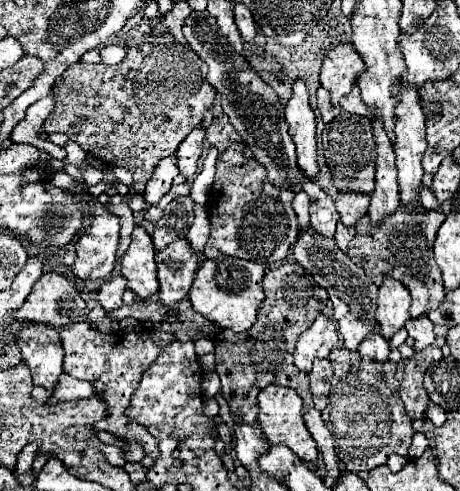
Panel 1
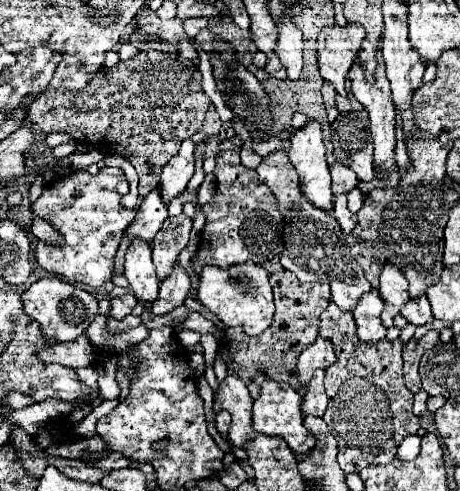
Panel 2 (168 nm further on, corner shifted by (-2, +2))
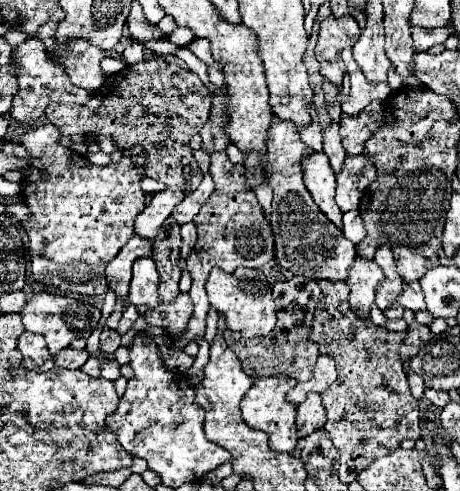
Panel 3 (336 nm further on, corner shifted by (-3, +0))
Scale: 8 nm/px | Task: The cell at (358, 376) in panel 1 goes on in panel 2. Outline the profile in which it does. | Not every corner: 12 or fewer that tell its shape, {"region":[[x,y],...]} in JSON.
{"region":[[329,302],[323,420],[351,474],[419,430],[403,342],[359,342]]}

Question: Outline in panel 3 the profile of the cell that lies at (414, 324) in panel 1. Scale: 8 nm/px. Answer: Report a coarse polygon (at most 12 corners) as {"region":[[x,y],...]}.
{"region":[[404,284],[398,304],[412,312],[426,310],[420,284]]}

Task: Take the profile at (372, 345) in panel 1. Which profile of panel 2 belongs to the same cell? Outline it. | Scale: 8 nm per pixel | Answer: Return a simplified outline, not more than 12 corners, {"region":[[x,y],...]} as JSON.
{"region":[[377,288],[359,298],[353,314],[363,342],[385,338]]}

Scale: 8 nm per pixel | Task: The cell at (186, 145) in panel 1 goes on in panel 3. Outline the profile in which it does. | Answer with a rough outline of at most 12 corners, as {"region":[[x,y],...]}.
{"region":[[180,186],[156,192],[140,212],[136,234],[154,238],[184,200]]}

